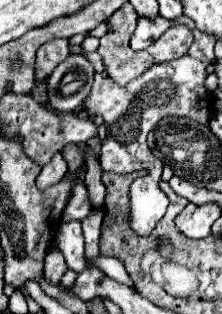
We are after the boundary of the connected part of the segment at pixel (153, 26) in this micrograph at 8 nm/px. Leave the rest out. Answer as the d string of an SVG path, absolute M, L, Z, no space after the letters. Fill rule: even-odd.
M156 16L156 18L138 18L136 30L134 30L132 38L130 38L130 46L134 50L142 50L142 48L154 44L158 40L158 36L162 36L174 24L176 22L168 22L162 16Z

